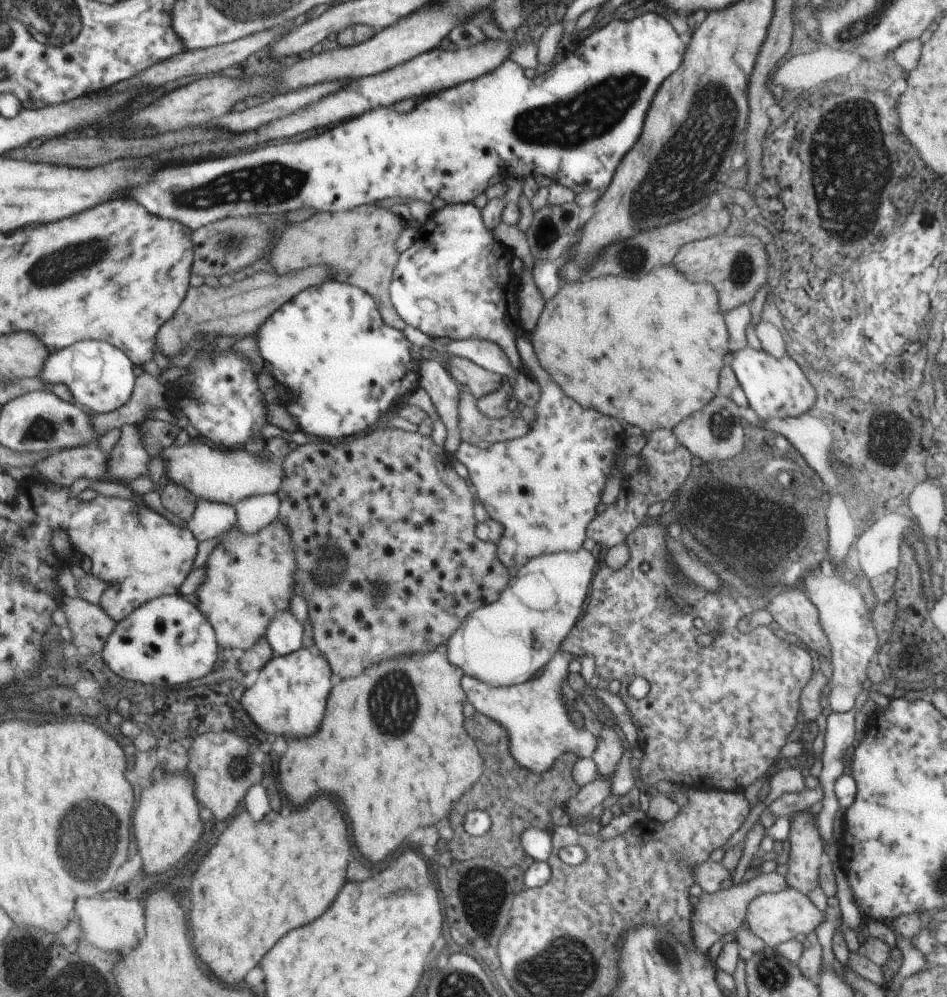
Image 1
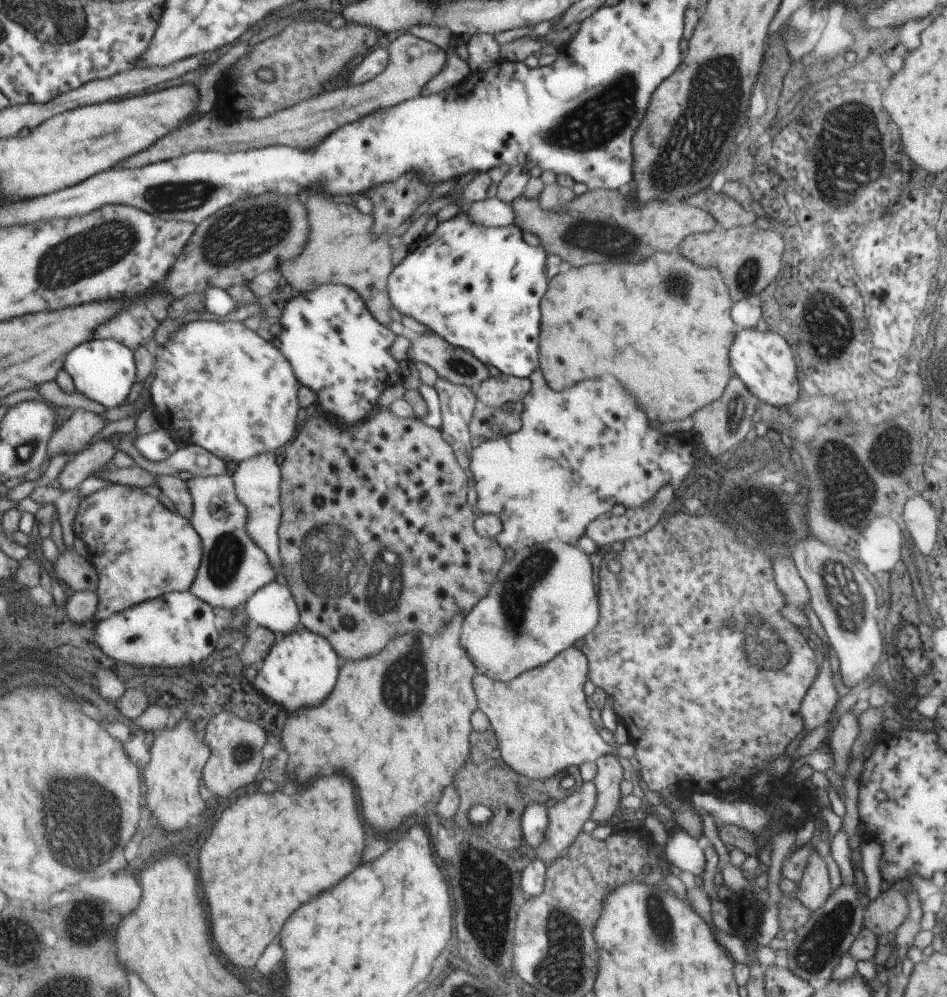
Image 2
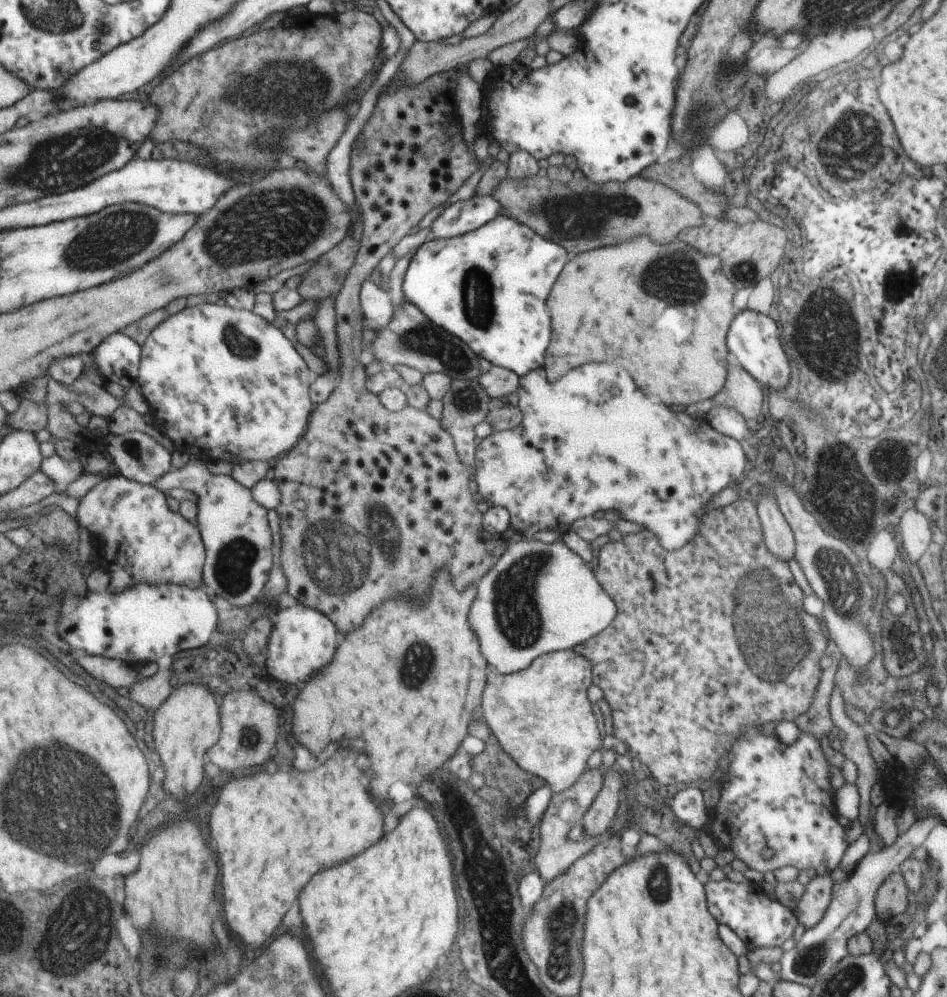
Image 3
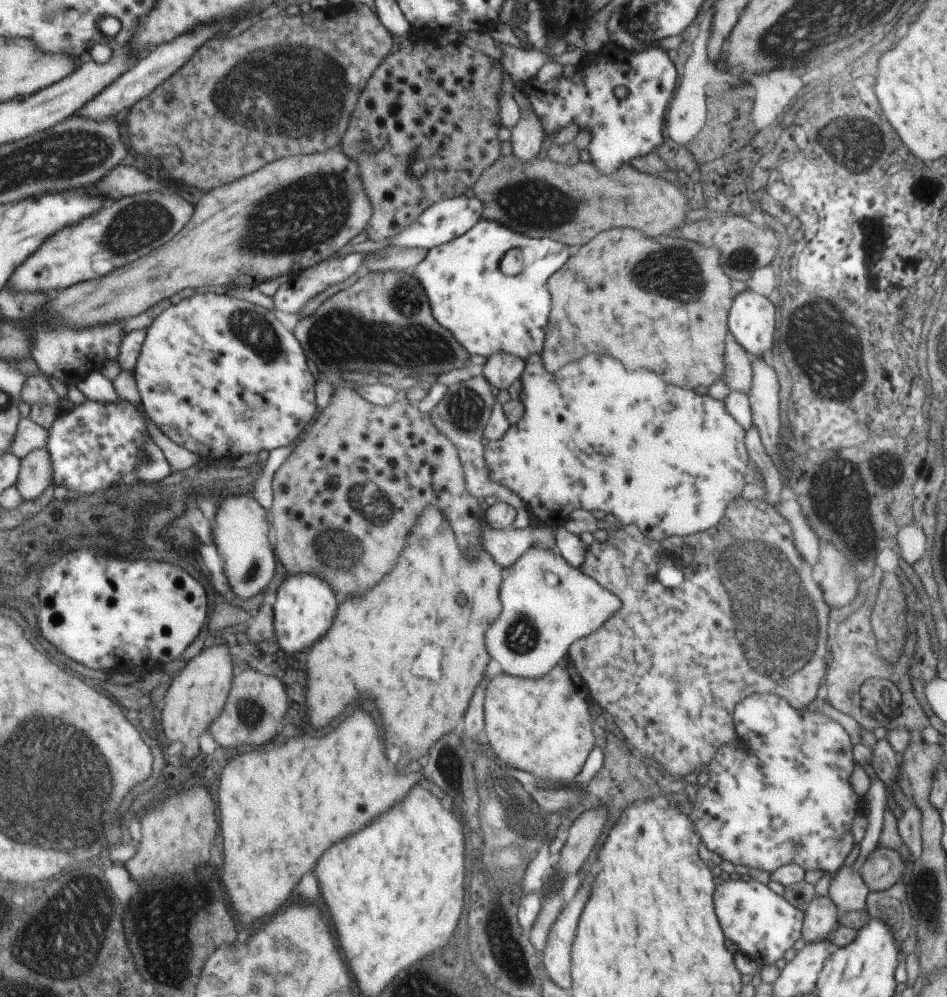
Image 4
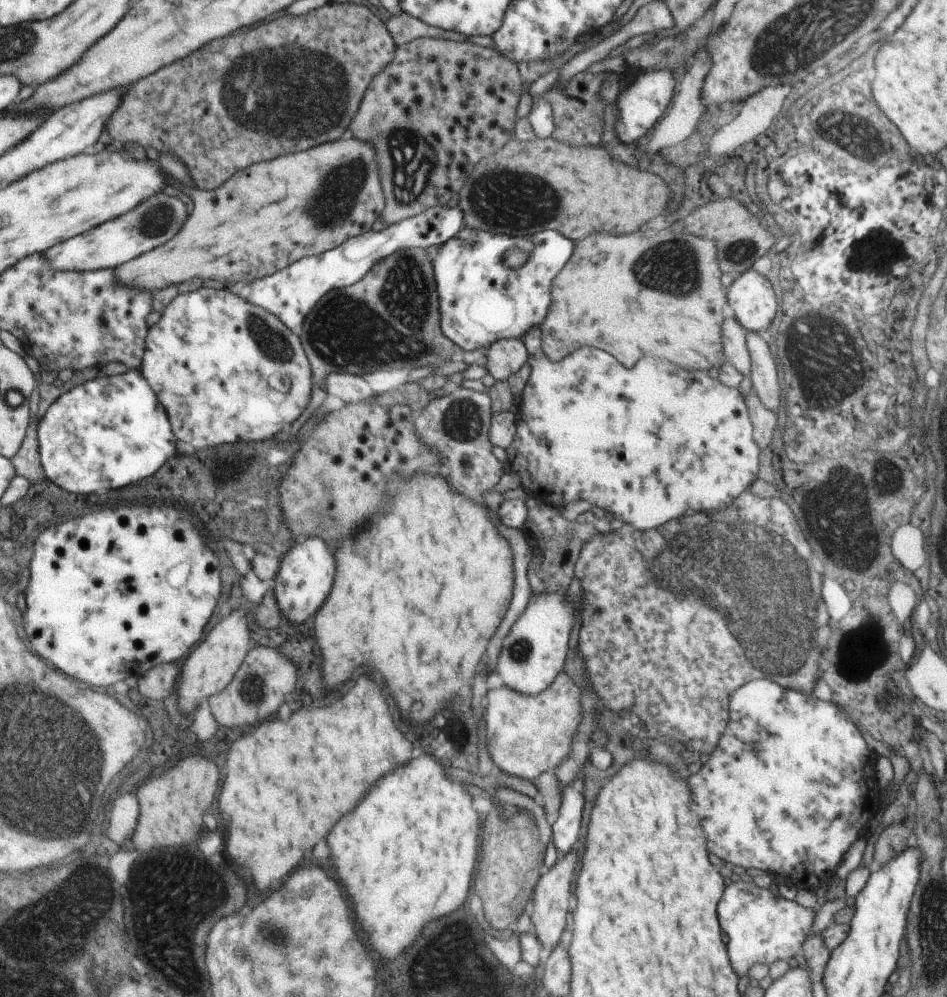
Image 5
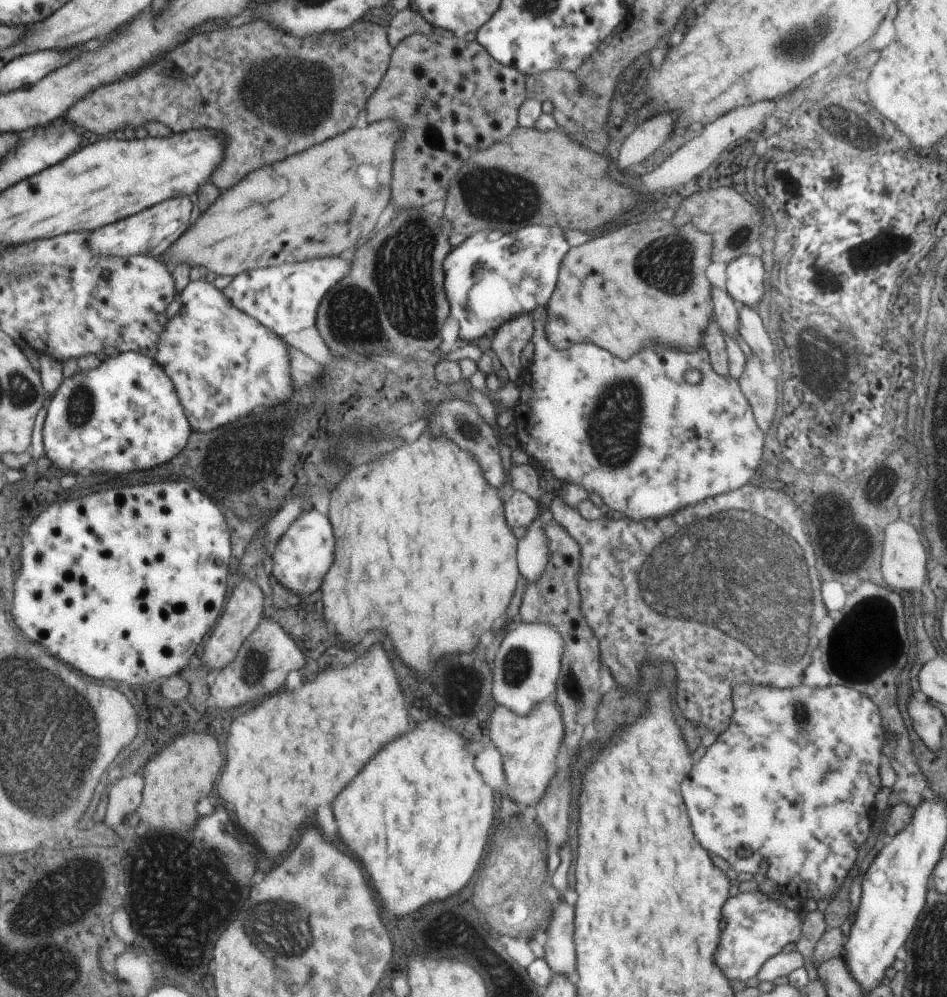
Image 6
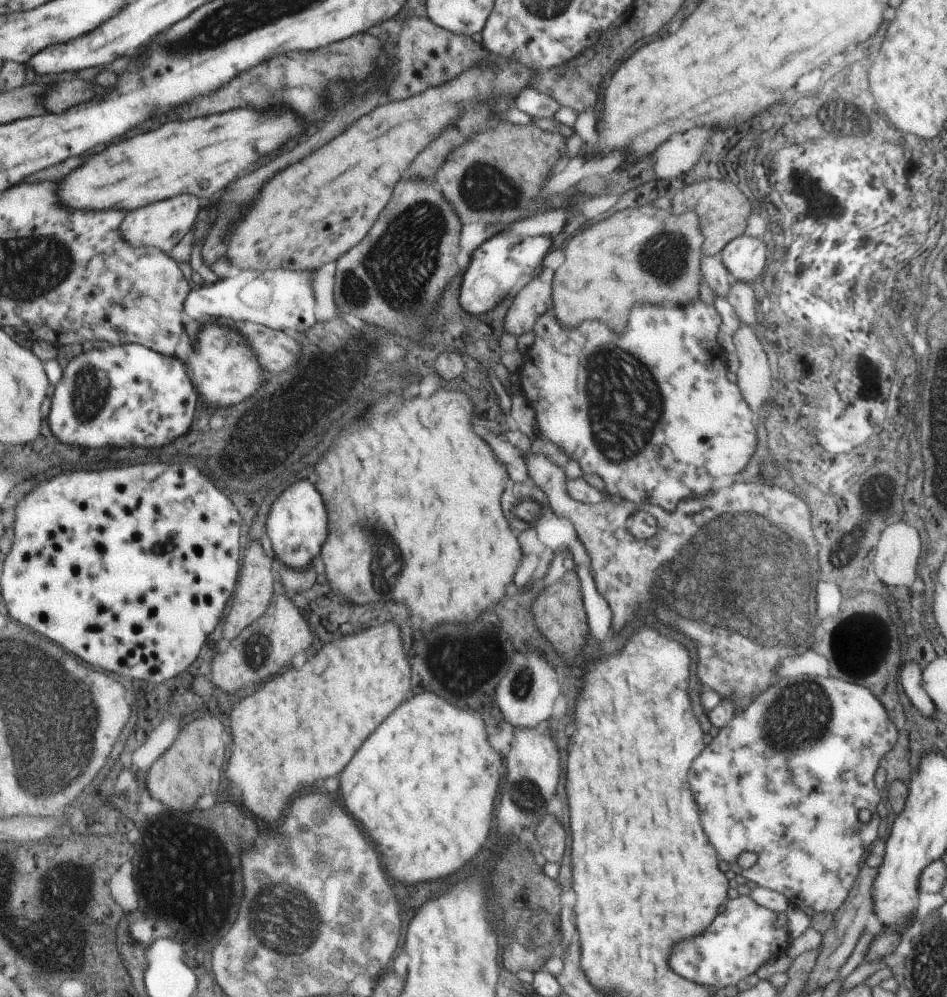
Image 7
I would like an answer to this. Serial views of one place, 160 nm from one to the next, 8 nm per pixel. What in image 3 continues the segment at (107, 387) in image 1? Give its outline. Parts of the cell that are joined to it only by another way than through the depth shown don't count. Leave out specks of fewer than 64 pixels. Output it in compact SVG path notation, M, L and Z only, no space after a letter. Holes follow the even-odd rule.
M112 334L108 342L90 352L92 364L105 378L105 382L116 382L126 389L133 387L139 377L141 346L124 334Z

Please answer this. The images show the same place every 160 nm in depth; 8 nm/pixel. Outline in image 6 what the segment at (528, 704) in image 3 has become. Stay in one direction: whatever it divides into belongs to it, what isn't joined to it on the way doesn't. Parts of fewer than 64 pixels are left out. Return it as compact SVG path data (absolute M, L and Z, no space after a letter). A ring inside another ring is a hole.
M556 698L540 702L526 716L512 714L504 706L494 706L490 714L490 738L502 756L506 798L526 807L537 806L557 772L556 754L564 736L565 724Z

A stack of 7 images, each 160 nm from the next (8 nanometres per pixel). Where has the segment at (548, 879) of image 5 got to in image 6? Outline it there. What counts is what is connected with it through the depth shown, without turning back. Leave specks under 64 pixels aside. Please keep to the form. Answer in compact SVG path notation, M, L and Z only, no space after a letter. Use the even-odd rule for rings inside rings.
M558 900L558 908L553 910L551 921L545 924L546 952L545 962L553 975L568 976L576 979L576 944L574 944L575 908L565 900Z

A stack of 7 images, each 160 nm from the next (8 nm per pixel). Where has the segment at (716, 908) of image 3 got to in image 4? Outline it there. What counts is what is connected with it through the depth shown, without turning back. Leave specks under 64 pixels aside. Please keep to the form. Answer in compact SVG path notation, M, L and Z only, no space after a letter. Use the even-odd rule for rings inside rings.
M729 879L718 884L714 892L714 908L726 938L738 946L738 951L758 963L775 964L802 934L805 912L794 908L782 895L755 879Z

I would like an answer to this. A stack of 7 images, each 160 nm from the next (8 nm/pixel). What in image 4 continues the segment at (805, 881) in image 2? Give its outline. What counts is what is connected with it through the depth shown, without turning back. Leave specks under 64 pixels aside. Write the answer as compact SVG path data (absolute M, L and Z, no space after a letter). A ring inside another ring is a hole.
M815 895L806 908L803 918L802 934L806 943L828 939L838 926L840 914L829 895Z

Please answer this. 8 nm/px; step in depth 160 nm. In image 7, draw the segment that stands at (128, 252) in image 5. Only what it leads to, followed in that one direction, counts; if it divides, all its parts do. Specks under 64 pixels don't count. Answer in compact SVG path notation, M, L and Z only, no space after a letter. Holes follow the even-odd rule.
M176 196L164 202L156 202L152 206L144 206L136 212L128 212L119 227L121 238L132 247L155 247L164 253L170 253L172 249L186 236L186 232L192 228L192 222L196 220L200 210L200 202L196 196Z

